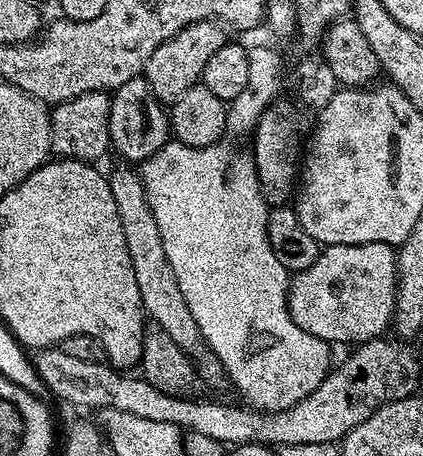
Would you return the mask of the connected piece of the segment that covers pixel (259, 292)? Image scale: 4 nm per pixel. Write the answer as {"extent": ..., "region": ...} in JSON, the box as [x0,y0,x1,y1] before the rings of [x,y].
{"extent":[141,45,332,407],"region":[[[251,45],[248,48],[249,55],[249,80],[245,82],[245,87],[241,90],[241,95],[233,99],[227,105],[227,131],[225,139],[218,145],[210,145],[204,149],[194,149],[188,145],[181,144],[180,141],[169,139],[157,155],[153,155],[148,161],[142,162],[141,176],[145,195],[149,199],[149,207],[153,211],[153,219],[157,219],[157,228],[161,231],[161,243],[165,243],[165,255],[169,255],[169,267],[173,267],[173,275],[177,275],[177,287],[181,287],[181,295],[185,295],[185,303],[189,303],[189,311],[193,311],[193,319],[197,319],[197,327],[201,329],[201,335],[207,341],[207,345],[215,353],[217,359],[223,364],[223,372],[228,382],[235,384],[235,389],[244,397],[246,404],[251,407],[286,407],[293,403],[301,403],[326,379],[329,370],[332,368],[331,361],[332,346],[323,341],[317,335],[309,335],[309,331],[301,331],[297,323],[289,313],[287,306],[287,286],[289,284],[289,274],[285,267],[281,267],[277,255],[273,255],[273,247],[269,243],[267,234],[267,215],[269,206],[267,198],[263,196],[263,189],[259,186],[259,176],[255,170],[255,158],[250,148],[239,146],[239,141],[246,142],[254,134],[255,127],[259,122],[259,117],[267,110],[267,106],[276,100],[279,87],[283,83],[283,61],[267,45]]]}

